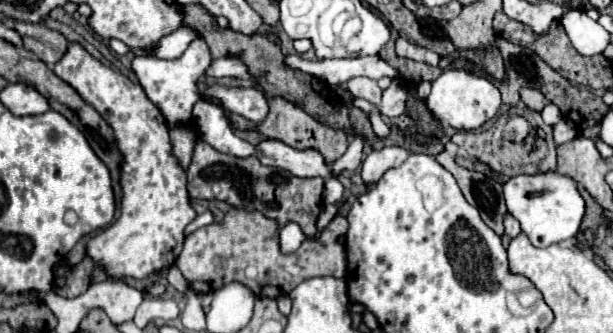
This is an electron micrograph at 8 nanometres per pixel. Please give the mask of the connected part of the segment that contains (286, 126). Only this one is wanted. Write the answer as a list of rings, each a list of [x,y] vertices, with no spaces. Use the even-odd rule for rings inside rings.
[[[280,96],[270,98],[268,106],[270,106],[270,112],[264,118],[264,122],[260,122],[260,124],[248,122],[246,118],[240,118],[238,114],[230,114],[230,122],[234,124],[236,130],[254,130],[262,138],[274,138],[274,140],[280,140],[280,142],[290,142],[292,148],[314,148],[324,156],[324,160],[328,164],[336,162],[346,152],[348,136],[346,136],[344,130],[332,130],[330,126],[324,126],[322,122],[314,120],[310,114],[300,110],[296,104],[292,104],[292,102],[288,102],[288,100],[280,98]]]

